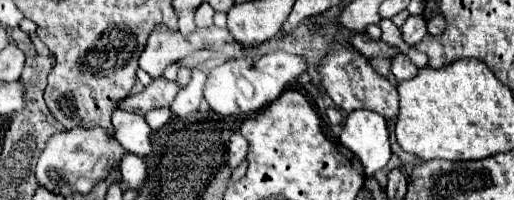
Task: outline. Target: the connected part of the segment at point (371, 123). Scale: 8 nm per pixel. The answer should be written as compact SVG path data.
M372 110L350 112L342 126L340 142L358 156L366 176L374 176L384 168L392 154L386 120Z

